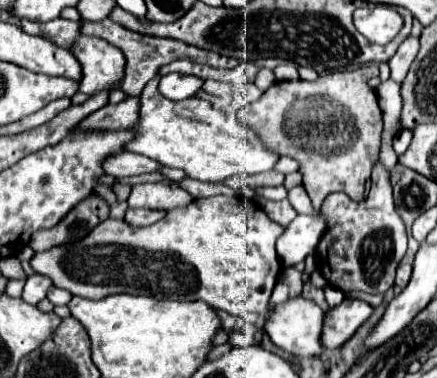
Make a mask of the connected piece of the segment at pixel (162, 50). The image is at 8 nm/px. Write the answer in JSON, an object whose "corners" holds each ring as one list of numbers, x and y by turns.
{"corners":[[109,18,105,20,99,20,99,22,85,22,81,24,81,32,85,36,97,36,97,38,103,38,107,40,109,44,117,46,125,58,127,58,127,68,125,68,125,78,123,82,119,84,119,88,127,94,141,94,143,86,157,74,157,70,163,66,163,64,169,64,173,60,179,60,179,58,187,58,191,62,199,62,199,64,207,64,207,66,213,66,213,68,235,68,239,62,235,58,225,58,221,54,213,54,209,50,201,50,197,46,189,46,185,42,177,42,177,40,171,40,171,38,153,38,153,36,145,36,145,34,137,34,137,32,129,32,125,30,123,26,117,26,115,22,111,22]]}

